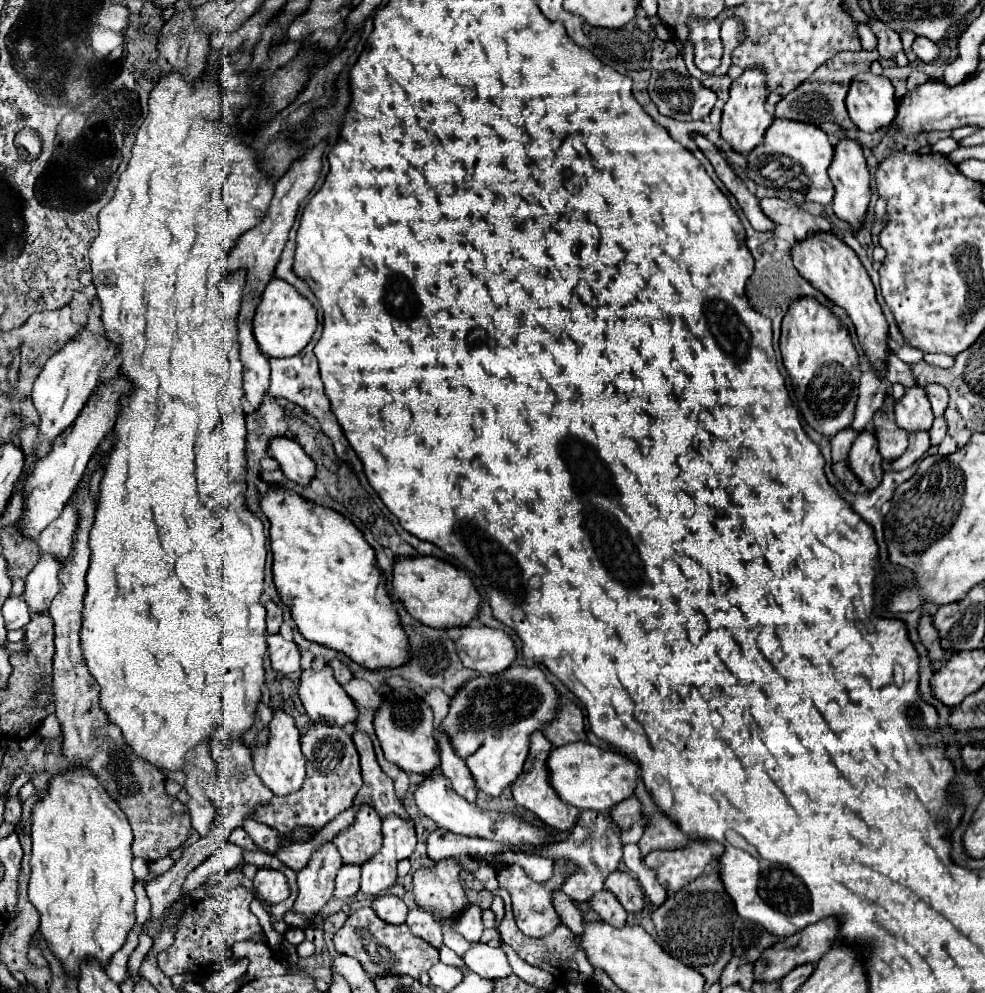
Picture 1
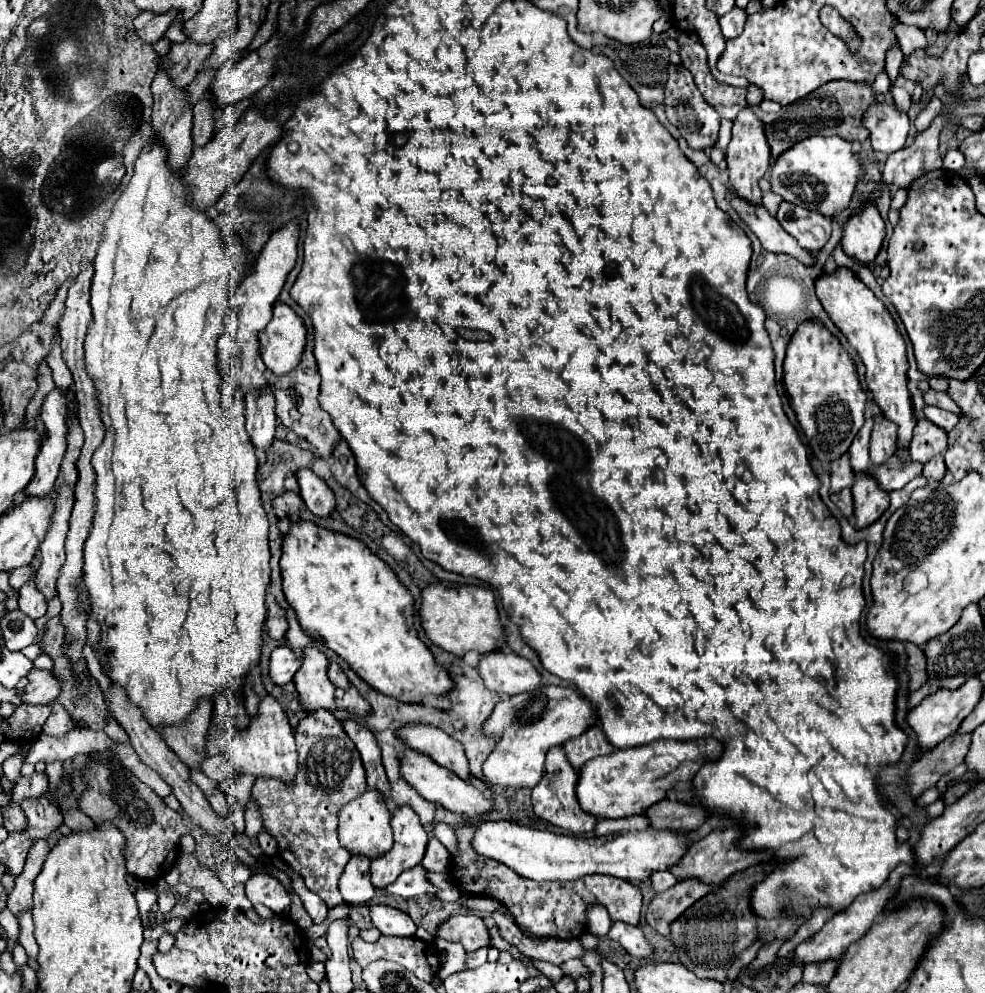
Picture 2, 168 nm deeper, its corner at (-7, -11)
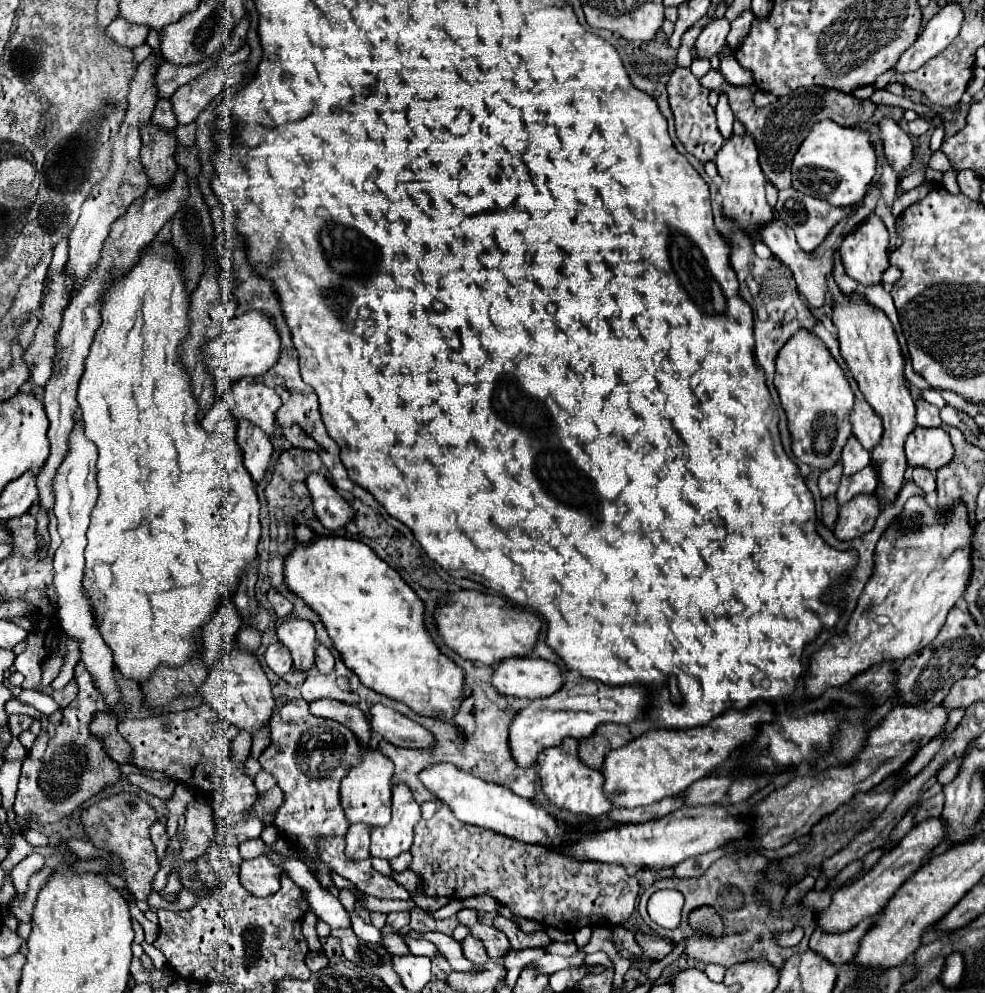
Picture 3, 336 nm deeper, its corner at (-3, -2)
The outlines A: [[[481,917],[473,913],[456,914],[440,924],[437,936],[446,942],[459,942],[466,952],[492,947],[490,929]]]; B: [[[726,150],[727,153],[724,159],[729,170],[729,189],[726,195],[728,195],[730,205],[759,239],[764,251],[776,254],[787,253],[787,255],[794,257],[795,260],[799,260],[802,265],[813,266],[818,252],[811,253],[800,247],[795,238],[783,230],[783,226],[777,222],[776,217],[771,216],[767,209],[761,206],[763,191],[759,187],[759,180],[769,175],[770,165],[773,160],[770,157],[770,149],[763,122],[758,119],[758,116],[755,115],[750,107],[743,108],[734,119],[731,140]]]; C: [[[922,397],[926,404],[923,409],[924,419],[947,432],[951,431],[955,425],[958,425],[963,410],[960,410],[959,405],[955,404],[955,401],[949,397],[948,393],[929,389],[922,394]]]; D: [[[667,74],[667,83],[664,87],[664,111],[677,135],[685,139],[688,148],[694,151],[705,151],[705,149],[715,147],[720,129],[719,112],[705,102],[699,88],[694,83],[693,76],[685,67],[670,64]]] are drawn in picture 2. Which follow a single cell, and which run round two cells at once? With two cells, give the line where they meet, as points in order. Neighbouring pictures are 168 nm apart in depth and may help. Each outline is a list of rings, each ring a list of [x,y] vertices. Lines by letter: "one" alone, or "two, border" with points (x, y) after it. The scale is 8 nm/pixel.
A: one
B: two, border (729, 189), (741, 198), (760, 206)
C: two, border (926, 405), (942, 407), (958, 418)
D: one

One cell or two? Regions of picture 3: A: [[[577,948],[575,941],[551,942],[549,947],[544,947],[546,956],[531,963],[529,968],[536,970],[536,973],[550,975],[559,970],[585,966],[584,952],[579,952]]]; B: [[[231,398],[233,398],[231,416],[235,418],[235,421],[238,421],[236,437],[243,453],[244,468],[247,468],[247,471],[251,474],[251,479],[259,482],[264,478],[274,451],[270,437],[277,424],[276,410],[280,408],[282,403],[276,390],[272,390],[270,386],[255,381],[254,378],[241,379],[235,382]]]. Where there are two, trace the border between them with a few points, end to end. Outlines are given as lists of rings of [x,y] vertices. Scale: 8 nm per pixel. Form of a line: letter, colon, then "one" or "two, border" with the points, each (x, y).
A: two, border (577, 951), (568, 957), (547, 952)
B: two, border (237, 420), (247, 419), (257, 424), (270, 436)

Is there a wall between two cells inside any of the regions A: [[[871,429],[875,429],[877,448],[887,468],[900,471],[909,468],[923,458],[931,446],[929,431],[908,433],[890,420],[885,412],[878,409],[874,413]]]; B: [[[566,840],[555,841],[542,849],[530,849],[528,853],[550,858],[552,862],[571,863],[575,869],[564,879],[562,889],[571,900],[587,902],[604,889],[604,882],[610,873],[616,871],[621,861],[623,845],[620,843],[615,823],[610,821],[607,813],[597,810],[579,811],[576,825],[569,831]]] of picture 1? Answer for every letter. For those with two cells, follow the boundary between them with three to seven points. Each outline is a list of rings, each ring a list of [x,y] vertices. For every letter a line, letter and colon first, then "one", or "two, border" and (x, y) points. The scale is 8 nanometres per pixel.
A: two, border (909, 433), (907, 435), (908, 445), (904, 451), (897, 458), (886, 464)
B: one

